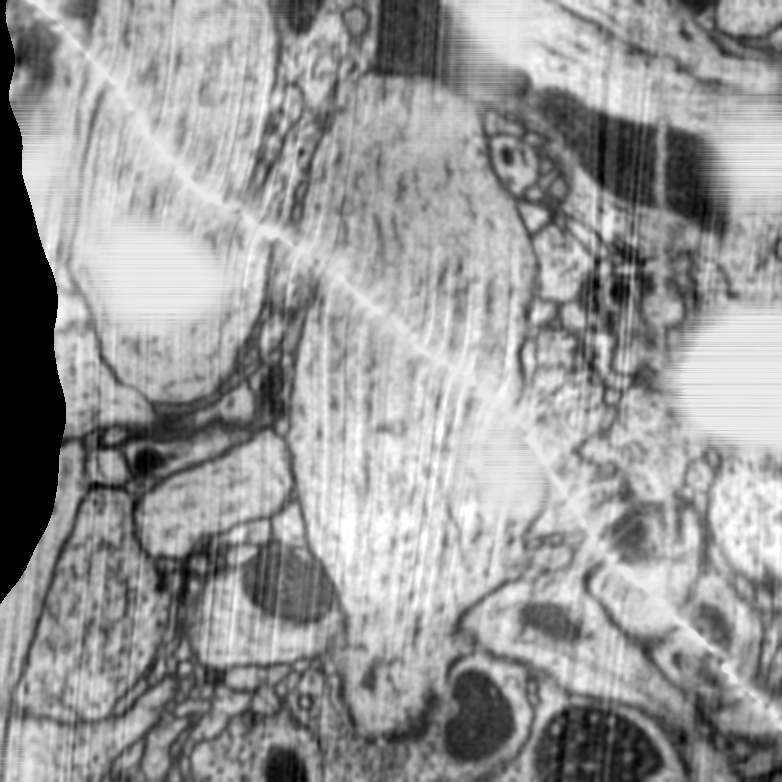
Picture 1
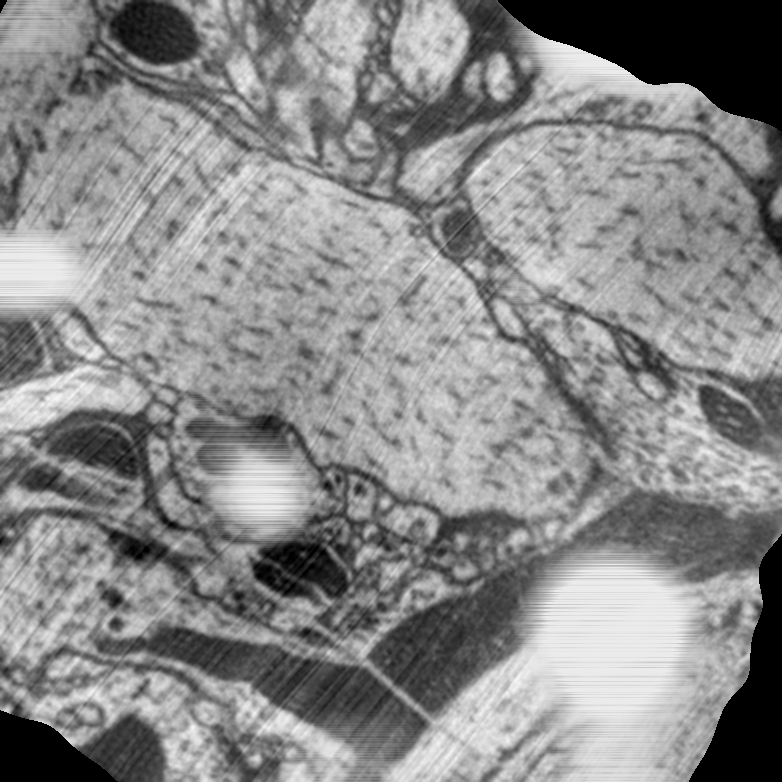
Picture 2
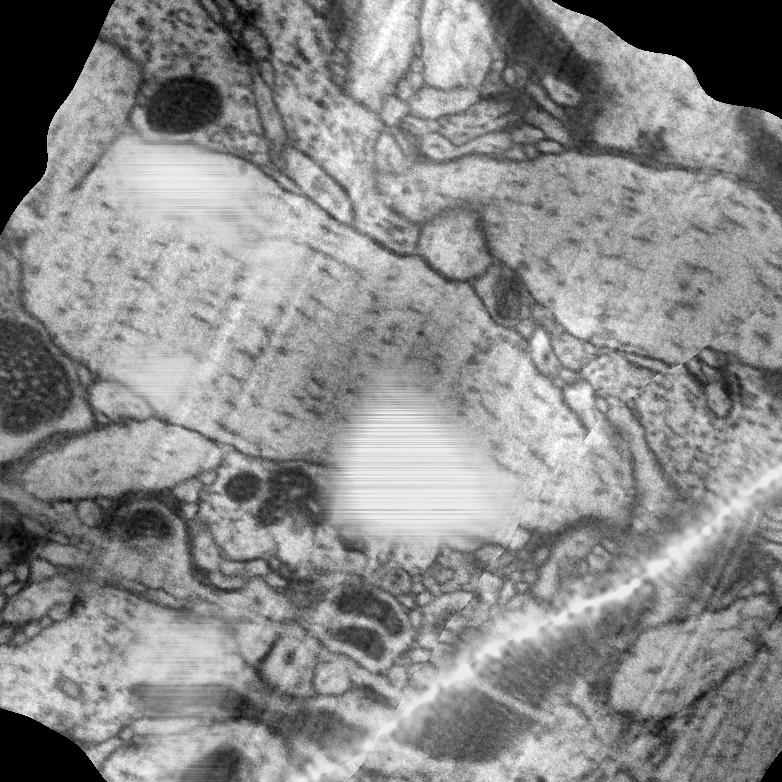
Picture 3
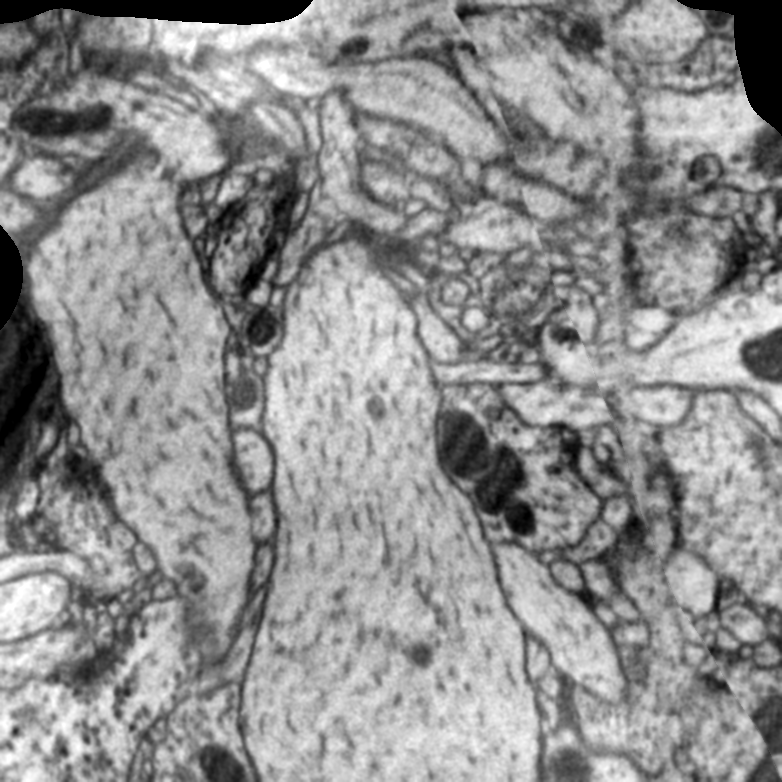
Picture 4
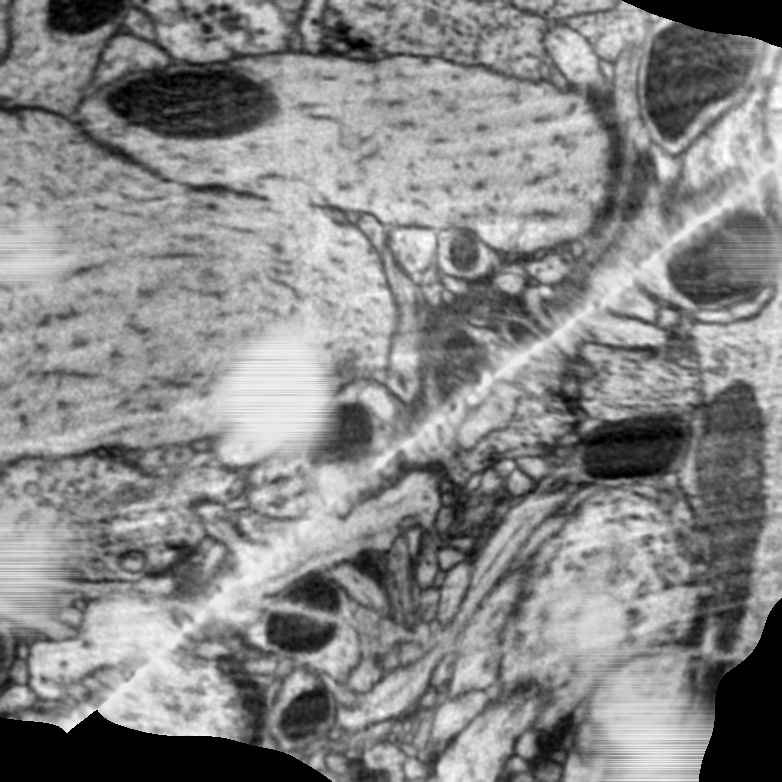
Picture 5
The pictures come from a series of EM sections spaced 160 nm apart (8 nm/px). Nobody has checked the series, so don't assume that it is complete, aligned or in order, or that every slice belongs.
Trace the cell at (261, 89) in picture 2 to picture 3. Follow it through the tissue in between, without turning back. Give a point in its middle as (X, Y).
(317, 187)

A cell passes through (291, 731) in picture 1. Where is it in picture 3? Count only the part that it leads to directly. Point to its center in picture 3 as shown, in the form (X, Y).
(196, 89)

